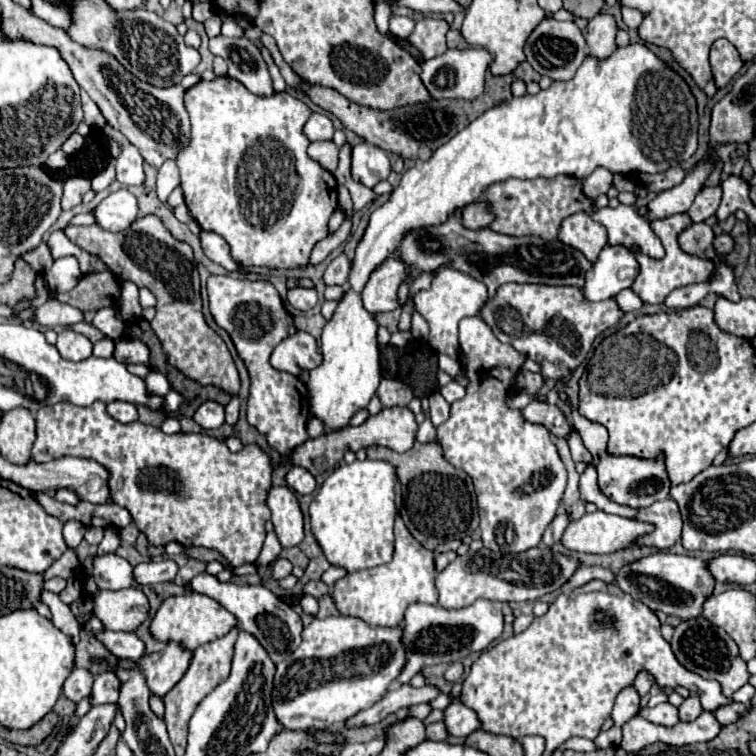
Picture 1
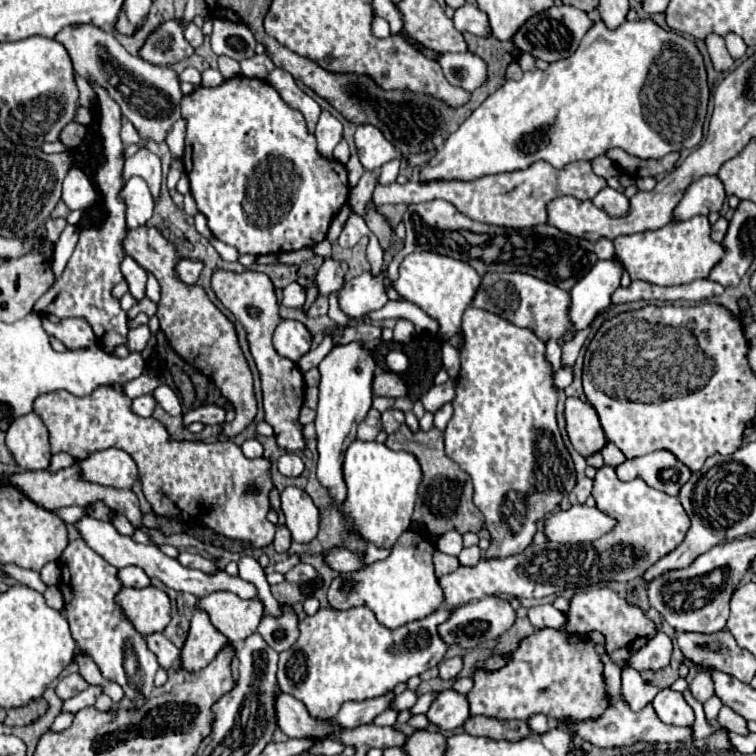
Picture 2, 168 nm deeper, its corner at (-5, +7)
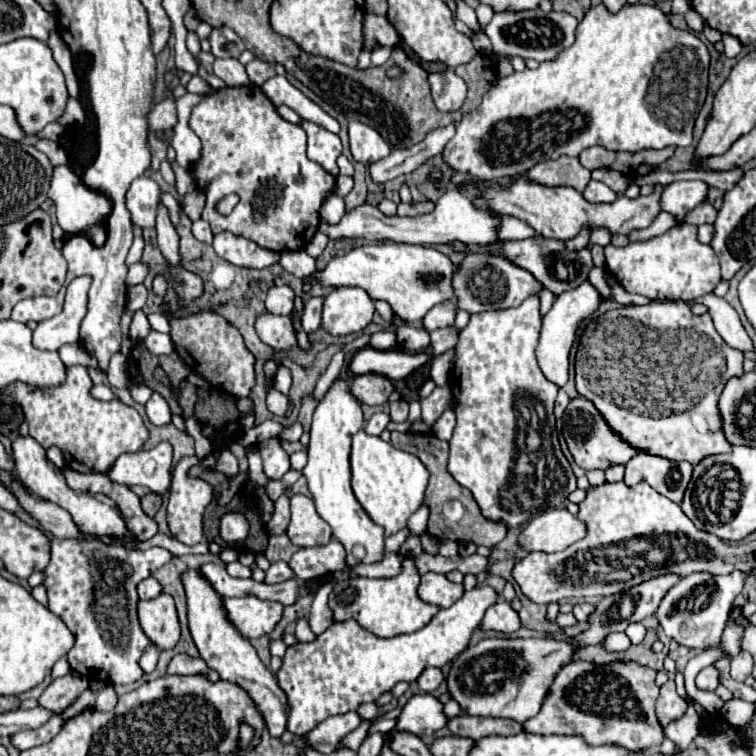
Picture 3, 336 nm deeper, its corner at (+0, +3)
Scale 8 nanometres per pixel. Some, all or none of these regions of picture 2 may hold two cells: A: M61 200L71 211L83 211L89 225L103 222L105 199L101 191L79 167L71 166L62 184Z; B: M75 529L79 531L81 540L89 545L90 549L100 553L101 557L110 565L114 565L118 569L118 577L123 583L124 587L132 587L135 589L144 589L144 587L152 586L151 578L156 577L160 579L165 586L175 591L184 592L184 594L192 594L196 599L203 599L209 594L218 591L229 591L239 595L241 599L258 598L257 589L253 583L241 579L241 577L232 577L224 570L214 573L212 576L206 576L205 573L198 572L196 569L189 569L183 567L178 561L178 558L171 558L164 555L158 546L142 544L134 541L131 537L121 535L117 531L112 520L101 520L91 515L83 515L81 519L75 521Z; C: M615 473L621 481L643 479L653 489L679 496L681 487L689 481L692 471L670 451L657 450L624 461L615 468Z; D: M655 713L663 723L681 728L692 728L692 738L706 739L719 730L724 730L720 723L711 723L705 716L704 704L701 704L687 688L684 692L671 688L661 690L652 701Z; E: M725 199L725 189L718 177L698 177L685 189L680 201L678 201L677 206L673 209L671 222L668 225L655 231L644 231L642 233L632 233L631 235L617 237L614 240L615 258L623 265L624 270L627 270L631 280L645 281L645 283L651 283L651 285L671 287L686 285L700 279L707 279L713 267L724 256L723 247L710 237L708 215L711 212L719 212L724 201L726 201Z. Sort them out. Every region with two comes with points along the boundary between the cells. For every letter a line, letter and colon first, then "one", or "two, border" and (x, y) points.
A: one
B: two, border (120, 570), (124, 566), (138, 566), (150, 578)
C: one
D: two, border (683, 692), (682, 695), (694, 713), (692, 727)
E: two, border (707, 216), (697, 214), (687, 220), (671, 222)

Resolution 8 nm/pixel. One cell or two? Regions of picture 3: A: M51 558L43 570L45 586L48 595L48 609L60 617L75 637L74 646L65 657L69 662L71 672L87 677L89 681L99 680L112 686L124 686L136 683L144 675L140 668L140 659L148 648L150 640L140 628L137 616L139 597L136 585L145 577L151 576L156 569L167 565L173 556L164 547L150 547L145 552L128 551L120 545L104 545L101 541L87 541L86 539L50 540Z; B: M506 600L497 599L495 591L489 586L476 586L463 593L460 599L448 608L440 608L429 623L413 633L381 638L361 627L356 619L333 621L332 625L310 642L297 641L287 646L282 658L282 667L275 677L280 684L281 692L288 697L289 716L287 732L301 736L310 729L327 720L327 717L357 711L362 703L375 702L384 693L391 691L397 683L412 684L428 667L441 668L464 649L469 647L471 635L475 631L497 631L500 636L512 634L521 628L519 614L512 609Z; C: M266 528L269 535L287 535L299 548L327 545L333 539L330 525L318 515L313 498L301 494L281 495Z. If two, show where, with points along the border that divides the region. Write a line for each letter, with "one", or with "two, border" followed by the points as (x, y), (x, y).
A: one
B: two, border (497, 599), (483, 613), (482, 619), (477, 624), (477, 629)
C: two, border (289, 495), (288, 508), (290, 517), (285, 534)

